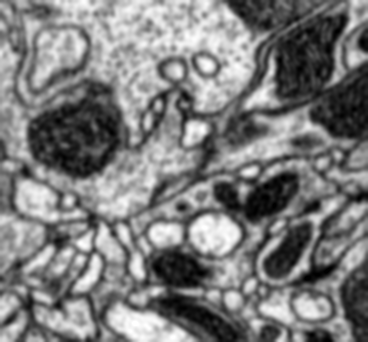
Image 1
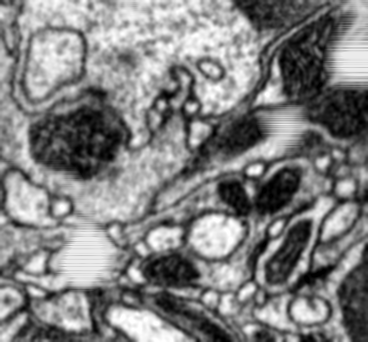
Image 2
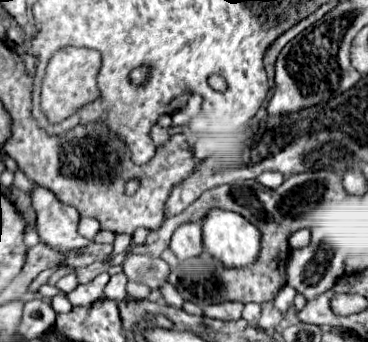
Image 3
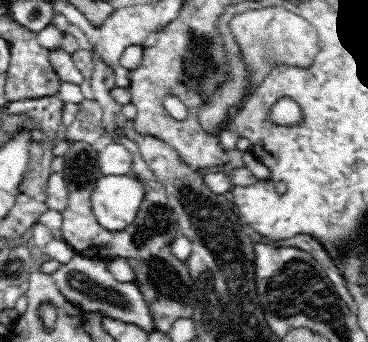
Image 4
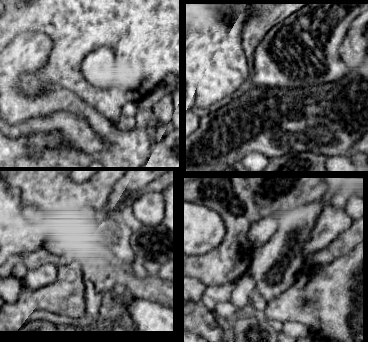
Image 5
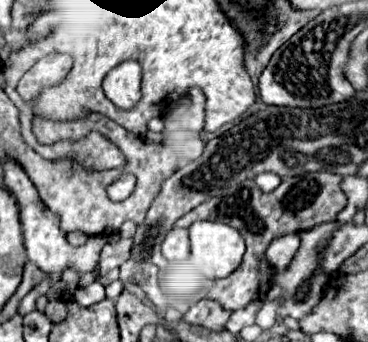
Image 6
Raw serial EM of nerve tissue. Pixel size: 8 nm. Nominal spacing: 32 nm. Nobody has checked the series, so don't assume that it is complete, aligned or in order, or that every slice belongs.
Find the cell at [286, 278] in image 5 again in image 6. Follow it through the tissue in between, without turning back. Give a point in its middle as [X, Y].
[303, 283]

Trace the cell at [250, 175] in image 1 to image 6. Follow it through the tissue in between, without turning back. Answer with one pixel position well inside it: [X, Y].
[267, 182]

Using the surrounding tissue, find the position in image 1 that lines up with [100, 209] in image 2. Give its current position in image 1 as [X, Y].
[102, 202]

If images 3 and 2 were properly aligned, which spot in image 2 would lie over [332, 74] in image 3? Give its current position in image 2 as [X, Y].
[321, 71]

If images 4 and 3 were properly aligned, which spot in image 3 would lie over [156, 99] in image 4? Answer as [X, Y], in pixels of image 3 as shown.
[125, 207]

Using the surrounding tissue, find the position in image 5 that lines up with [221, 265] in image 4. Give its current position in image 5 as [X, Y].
[273, 123]

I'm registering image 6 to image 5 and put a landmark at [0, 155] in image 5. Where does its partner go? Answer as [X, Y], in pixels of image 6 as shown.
[35, 170]

